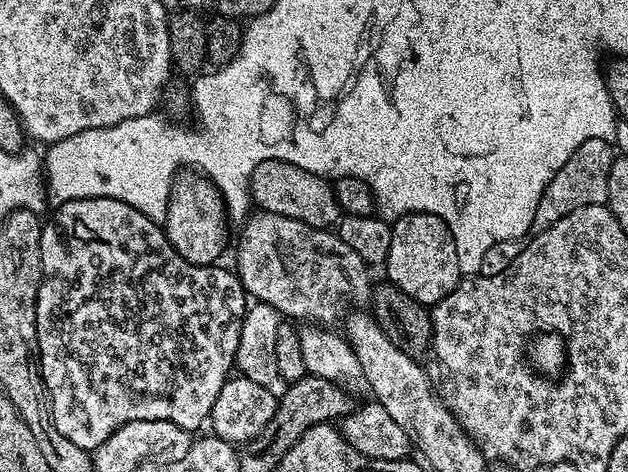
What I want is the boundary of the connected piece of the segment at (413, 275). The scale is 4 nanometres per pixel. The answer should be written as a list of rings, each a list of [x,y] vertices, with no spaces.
[[[408,213],[391,222],[390,255],[386,262],[387,280],[396,285],[418,304],[436,305],[462,280],[458,251],[448,224],[433,213]]]

